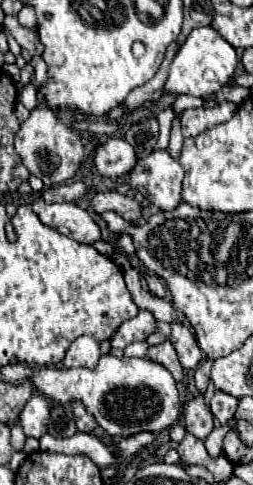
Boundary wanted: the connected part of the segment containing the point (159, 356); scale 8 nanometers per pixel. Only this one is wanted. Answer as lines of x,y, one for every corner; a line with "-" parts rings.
163,342
159,346
151,346
149,352
147,352
147,358
157,362
157,364
161,364
161,366
165,366
173,374
175,382
183,380
183,368
181,368
181,364
177,360
177,352
175,352
171,342

